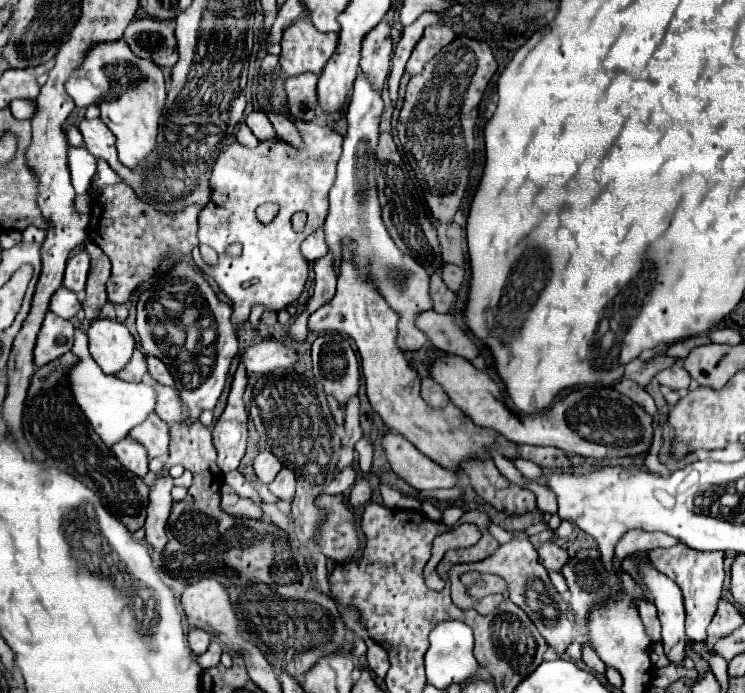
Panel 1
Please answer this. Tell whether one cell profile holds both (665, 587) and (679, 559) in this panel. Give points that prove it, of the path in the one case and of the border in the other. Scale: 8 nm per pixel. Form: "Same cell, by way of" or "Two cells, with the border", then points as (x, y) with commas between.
Two cells, with the border (649, 561), (663, 574), (670, 576), (682, 590), (686, 610), (686, 635), (689, 637), (689, 642)

